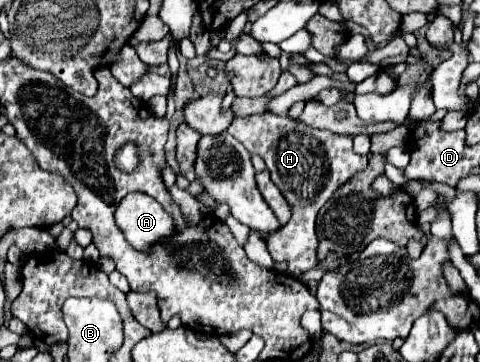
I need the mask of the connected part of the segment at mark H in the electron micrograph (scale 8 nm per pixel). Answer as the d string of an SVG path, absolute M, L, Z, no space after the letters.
M273 113L237 117L227 129L251 155L263 157L267 169L271 173L271 181L283 191L287 203L291 205L293 217L279 233L267 237L269 253L275 261L287 261L287 273L291 277L299 277L301 273L317 267L317 245L319 239L315 235L315 219L319 209L331 199L331 195L355 173L367 167L367 157L357 155L353 151L353 137L335 135L331 131L321 131L307 127L299 121L279 117Z

